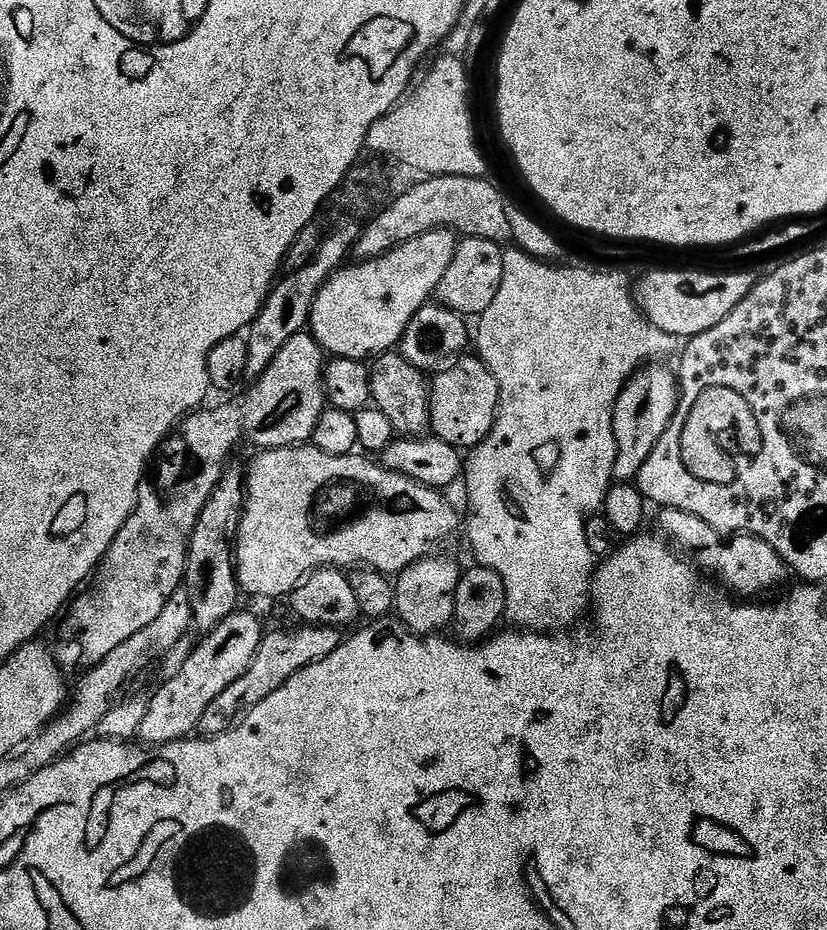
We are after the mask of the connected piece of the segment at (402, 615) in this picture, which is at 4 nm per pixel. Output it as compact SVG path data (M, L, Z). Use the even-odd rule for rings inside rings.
M440 556L437 560L425 558L412 564L395 577L395 615L415 636L435 636L443 633L455 618L455 591L458 590L462 568L452 560Z

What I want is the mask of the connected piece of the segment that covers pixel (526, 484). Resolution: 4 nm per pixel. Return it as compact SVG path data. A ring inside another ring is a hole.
M508 251L508 268L502 267L502 286L498 290L498 294L494 298L494 302L490 302L490 306L484 313L478 317L477 326L474 328L474 348L477 348L478 359L485 364L490 370L490 374L494 374L494 378L498 382L500 387L500 405L496 411L496 421L494 426L490 430L490 434L479 446L471 449L467 453L466 463L462 473L462 485L464 484L464 492L468 495L468 520L466 516L466 528L468 524L468 544L472 547L472 552L476 555L475 563L482 567L492 568L502 578L502 582L505 584L505 606L507 608L506 616L509 620L512 619L513 625L519 626L521 629L529 632L543 632L545 634L556 634L561 630L568 630L575 620L580 620L584 616L584 611L589 611L590 597L592 594L592 573L594 571L594 554L590 550L588 545L588 539L586 538L586 526L591 517L597 515L604 507L604 496L607 494L610 485L613 483L612 471L614 470L614 458L616 457L616 443L614 442L614 406L616 405L616 399L618 394L622 394L625 384L641 371L645 366L651 365L659 356L664 356L671 350L672 344L674 344L673 337L668 336L662 330L658 330L658 326L654 326L644 313L640 311L639 306L636 304L636 298L633 289L630 287L630 280L623 276L620 272L598 272L602 270L593 270L591 267L585 268L585 266L578 266L575 272L555 272L555 270L549 270L548 268L540 268L540 264L532 264L532 260L524 260L524 256L516 256Z

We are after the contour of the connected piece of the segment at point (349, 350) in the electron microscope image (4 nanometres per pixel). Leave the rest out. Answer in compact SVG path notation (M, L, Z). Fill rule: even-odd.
M439 228L426 234L418 234L418 238L410 238L410 242L399 244L394 250L383 252L373 260L362 260L342 266L325 282L314 302L310 321L312 337L332 358L368 362L384 352L393 351L404 337L406 326L410 326L410 318L414 318L414 314L418 314L418 310L422 310L422 306L435 297L450 262L454 262L457 243L457 233L447 228Z

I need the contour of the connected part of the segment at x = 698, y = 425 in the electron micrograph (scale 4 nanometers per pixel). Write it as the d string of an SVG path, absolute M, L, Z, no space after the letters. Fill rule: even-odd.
M712 390L704 394L688 422L684 438L678 438L678 462L681 469L693 474L700 484L714 488L731 488L740 475L740 431L746 420L740 416L724 416L724 390Z

